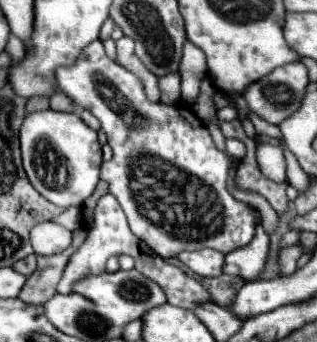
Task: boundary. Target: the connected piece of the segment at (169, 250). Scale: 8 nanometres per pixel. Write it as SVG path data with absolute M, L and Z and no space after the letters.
M102 41L90 43L72 67L58 69L56 79L60 89L76 105L88 109L108 135L108 143L114 155L110 161L102 163L100 177L110 183L110 193L118 199L128 217L130 231L138 239L148 243L164 259L176 257L182 251L196 251L206 247L230 253L232 249L248 245L252 241L258 223L256 211L252 205L234 199L226 187L228 173L240 163L240 159L222 153L214 145L206 125L198 121L198 117L188 107L182 107L178 103L166 105L162 101L148 101L142 89L142 81L138 81L138 77L134 77L130 71L112 63L104 51Z

